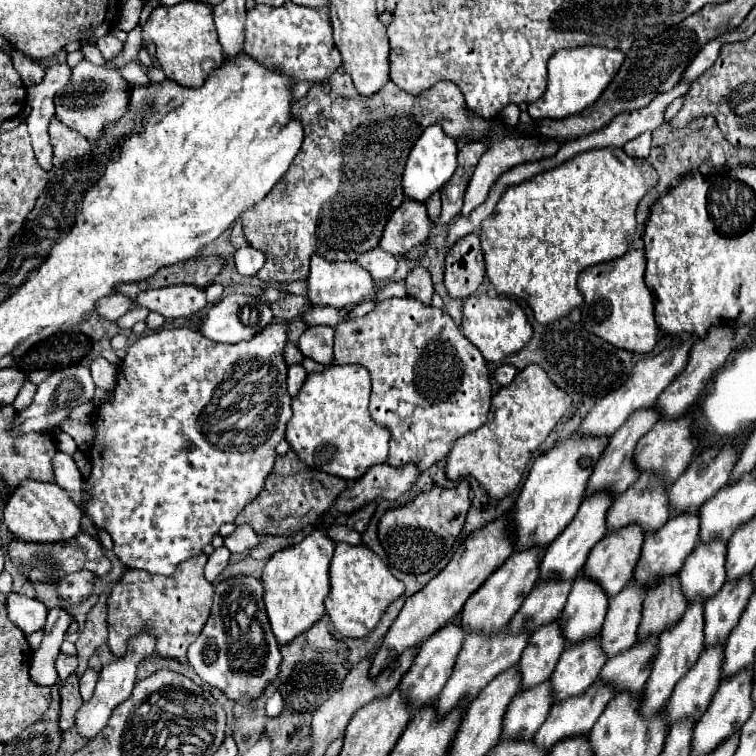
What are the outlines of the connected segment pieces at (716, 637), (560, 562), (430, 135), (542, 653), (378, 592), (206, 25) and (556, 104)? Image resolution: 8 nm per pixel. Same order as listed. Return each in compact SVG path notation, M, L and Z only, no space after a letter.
M743 575L735 583L727 581L717 595L705 601L705 645L725 643L753 591L755 585L751 575Z
M597 491L589 497L583 499L577 515L573 517L573 521L565 527L565 531L555 539L553 545L549 545L545 549L545 555L541 559L541 579L575 579L577 573L583 569L585 559L589 555L589 551L593 549L595 543L599 543L605 535L607 535L607 511L611 509L613 499L607 491Z
M427 127L419 141L409 151L405 171L403 171L403 193L413 201L427 201L433 193L437 193L455 173L457 169L457 143L453 137L445 135L441 127Z
M557 621L547 623L545 627L539 627L525 647L519 671L523 677L523 689L529 689L537 683L543 683L551 677L557 659L561 657L561 651L565 649L565 635Z
M349 543L335 545L329 567L329 585L331 591L325 599L325 609L337 631L345 637L365 637L377 625L385 609L405 591L403 581L393 577L393 573L379 559L379 555L375 555L367 545Z
M181 1L173 7L159 5L143 25L143 39L155 43L157 61L165 77L181 85L203 85L209 73L223 61L223 49L213 23L213 7L203 1Z
M575 47L557 51L547 63L547 89L545 93L529 105L529 115L533 119L565 119L575 115L595 103L603 89L609 85L609 79L619 71L625 55L607 47Z

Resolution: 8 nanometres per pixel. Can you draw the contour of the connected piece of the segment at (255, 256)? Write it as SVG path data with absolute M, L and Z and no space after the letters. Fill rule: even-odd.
M247 245L235 253L235 267L245 277L255 275L263 267L263 263L265 263L265 251L261 249Z

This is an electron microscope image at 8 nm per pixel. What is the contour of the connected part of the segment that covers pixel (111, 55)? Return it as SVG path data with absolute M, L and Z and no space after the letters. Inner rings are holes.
M105 35L105 37L97 39L97 47L99 47L101 55L103 55L107 61L111 61L111 59L115 59L115 57L123 51L123 41L119 41L119 39L113 37L113 35Z

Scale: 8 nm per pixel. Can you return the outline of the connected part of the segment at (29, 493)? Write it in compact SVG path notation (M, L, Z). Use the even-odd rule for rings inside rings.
M23 481L13 491L5 505L5 525L17 539L29 539L39 543L53 543L73 539L79 533L83 511L71 499L71 495L57 487L55 483L41 483L41 481Z

